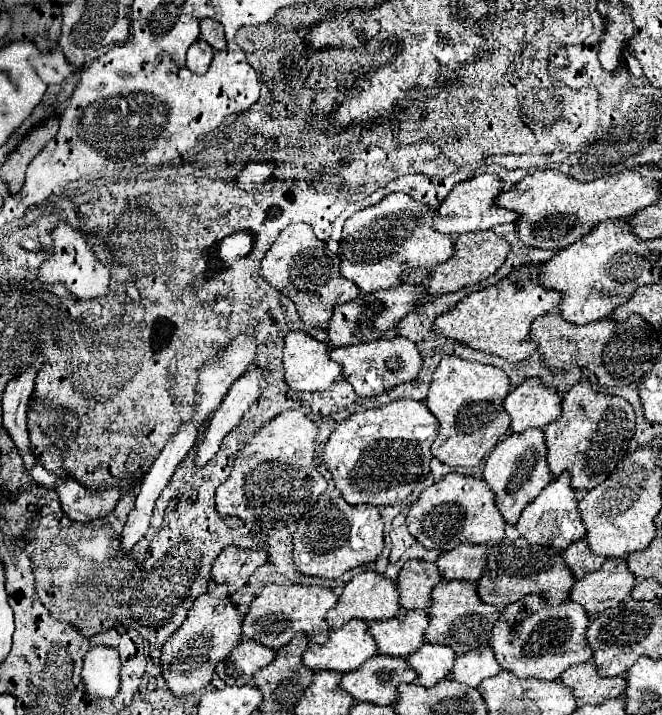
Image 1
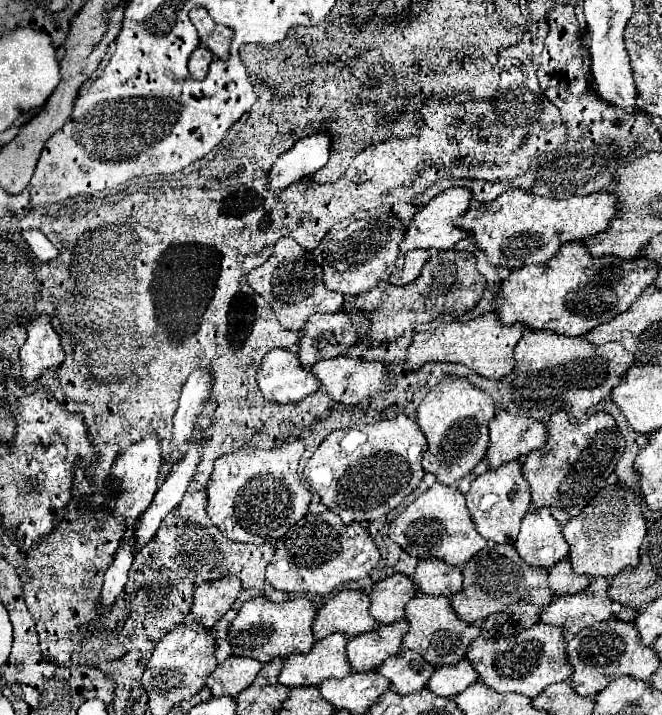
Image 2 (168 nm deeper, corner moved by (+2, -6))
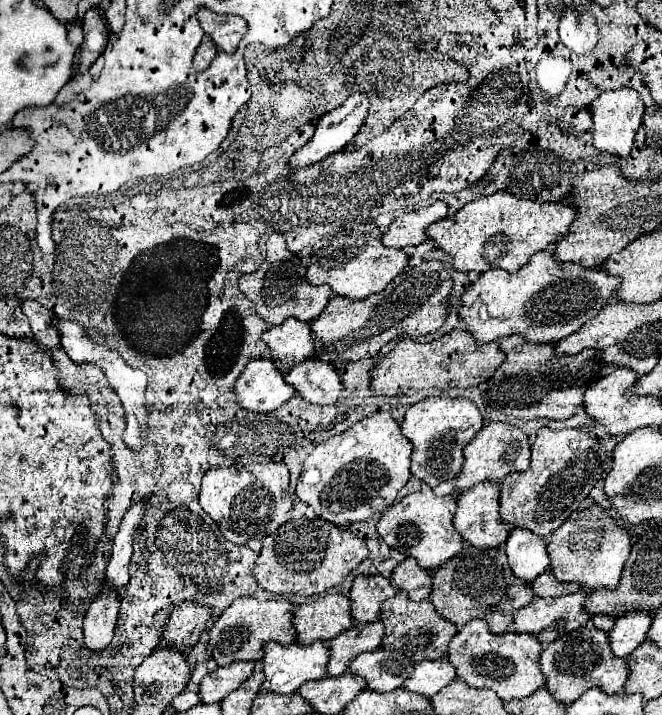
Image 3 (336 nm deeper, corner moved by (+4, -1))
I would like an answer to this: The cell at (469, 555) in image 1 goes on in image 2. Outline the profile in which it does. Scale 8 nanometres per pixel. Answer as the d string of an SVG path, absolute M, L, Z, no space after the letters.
M421 559L409 579L425 595L451 597L461 589L461 569L449 567L439 559Z

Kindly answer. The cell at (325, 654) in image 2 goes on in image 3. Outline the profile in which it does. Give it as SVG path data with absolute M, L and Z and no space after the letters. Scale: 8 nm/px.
M317 640L313 644L289 644L281 646L279 642L267 642L265 646L265 658L263 658L263 672L265 682L263 690L267 692L279 692L279 694L293 694L299 690L303 682L319 680L327 676L327 662L329 662L329 644L323 640Z

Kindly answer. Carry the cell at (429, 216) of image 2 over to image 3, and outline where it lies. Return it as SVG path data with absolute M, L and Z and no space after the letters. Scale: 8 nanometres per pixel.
M437 200L435 204L431 204L423 210L399 216L389 226L389 230L383 234L383 244L393 246L393 248L407 248L407 246L417 246L421 242L427 242L429 240L427 226L445 218L447 210L449 210L449 206L441 200Z

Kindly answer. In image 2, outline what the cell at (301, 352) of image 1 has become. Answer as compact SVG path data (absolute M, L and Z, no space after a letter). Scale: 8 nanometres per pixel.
M273 349L263 357L257 371L257 385L263 399L271 403L301 401L319 389L313 373L309 369L301 369L297 353L287 349Z

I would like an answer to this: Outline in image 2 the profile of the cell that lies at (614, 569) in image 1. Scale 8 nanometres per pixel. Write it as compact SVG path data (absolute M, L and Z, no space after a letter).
M593 579L591 585L577 595L563 595L553 599L547 607L539 611L539 623L563 627L569 633L579 633L601 619L611 617L609 599L605 599L605 589L609 589L609 579Z

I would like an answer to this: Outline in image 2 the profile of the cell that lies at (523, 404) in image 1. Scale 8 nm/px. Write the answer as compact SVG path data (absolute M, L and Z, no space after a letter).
M499 411L489 423L489 447L485 453L489 469L497 469L545 445L545 425L531 417L517 417L509 411Z

